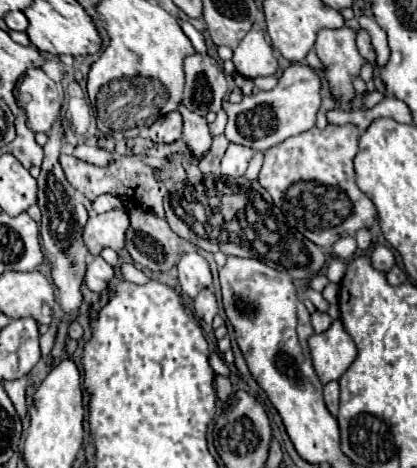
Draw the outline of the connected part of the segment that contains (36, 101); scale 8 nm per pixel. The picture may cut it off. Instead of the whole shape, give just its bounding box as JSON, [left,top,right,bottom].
[18,69,62,133]

